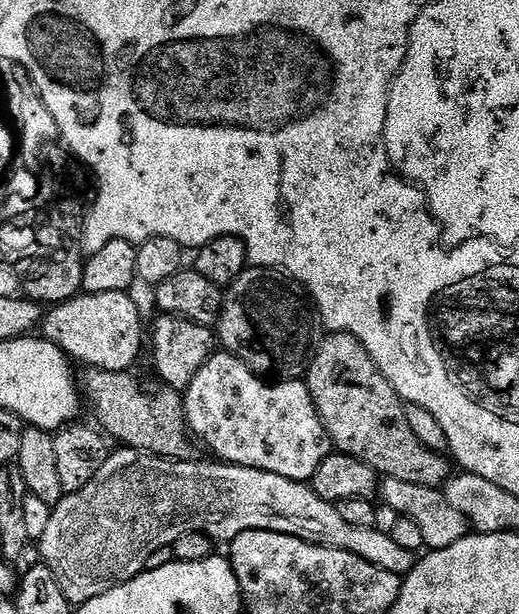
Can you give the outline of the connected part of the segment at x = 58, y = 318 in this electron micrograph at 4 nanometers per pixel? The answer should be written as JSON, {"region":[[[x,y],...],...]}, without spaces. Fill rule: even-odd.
{"region":[[[129,292],[78,293],[44,315],[40,333],[70,359],[86,362],[86,367],[132,371],[141,354],[141,310],[133,296]]]}

